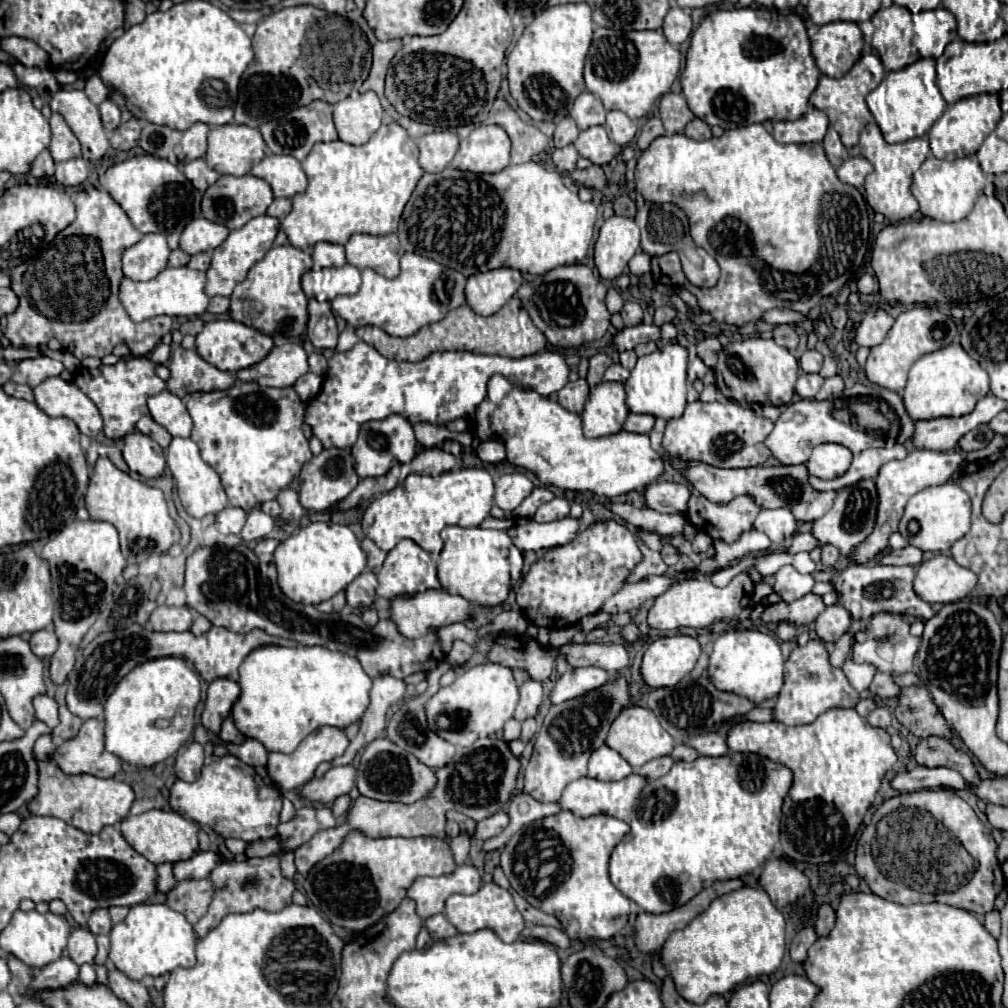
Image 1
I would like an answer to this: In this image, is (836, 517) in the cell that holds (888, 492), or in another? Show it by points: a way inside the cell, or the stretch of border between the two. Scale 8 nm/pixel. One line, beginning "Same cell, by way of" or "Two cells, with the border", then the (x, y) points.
Two cells, with the border (844, 559), (852, 549), (855, 549), (855, 546), (863, 542), (874, 530), (878, 504), (874, 479)

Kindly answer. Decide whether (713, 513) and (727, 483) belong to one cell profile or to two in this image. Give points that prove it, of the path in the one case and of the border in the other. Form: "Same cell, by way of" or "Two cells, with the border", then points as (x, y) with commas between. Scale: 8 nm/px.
Two cells, with the border (699, 494), (705, 496), (707, 500), (716, 503), (727, 503), (737, 496), (748, 494), (755, 499), (759, 506), (762, 506), (762, 509)

